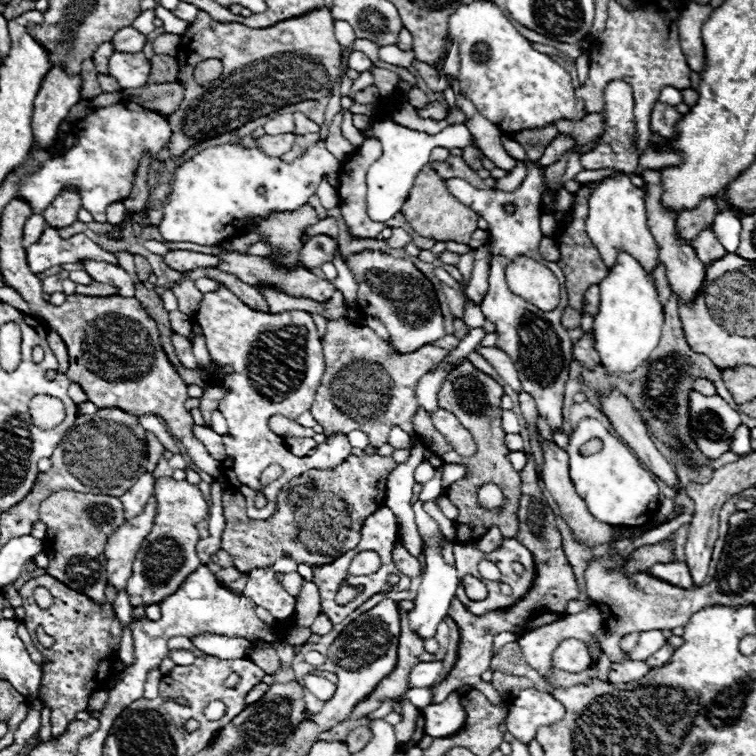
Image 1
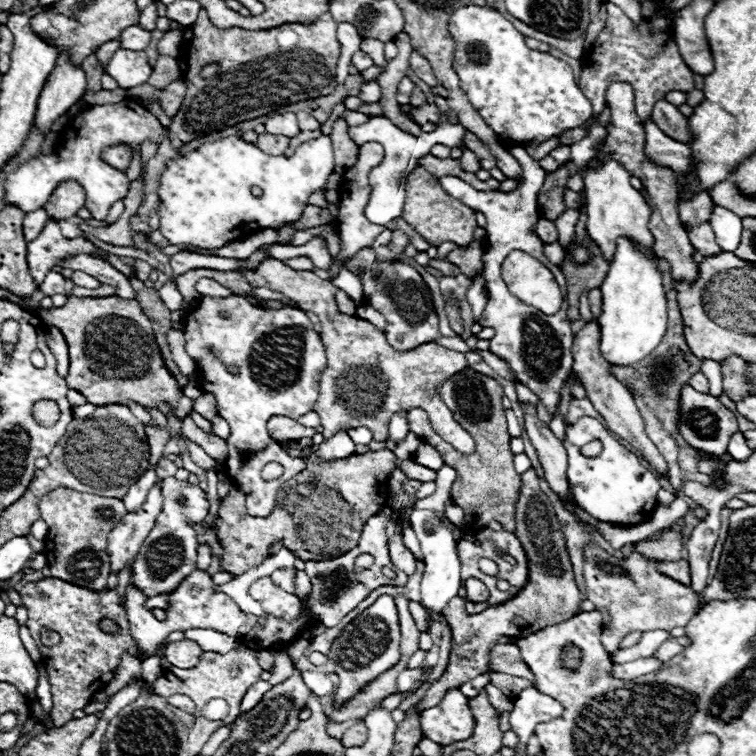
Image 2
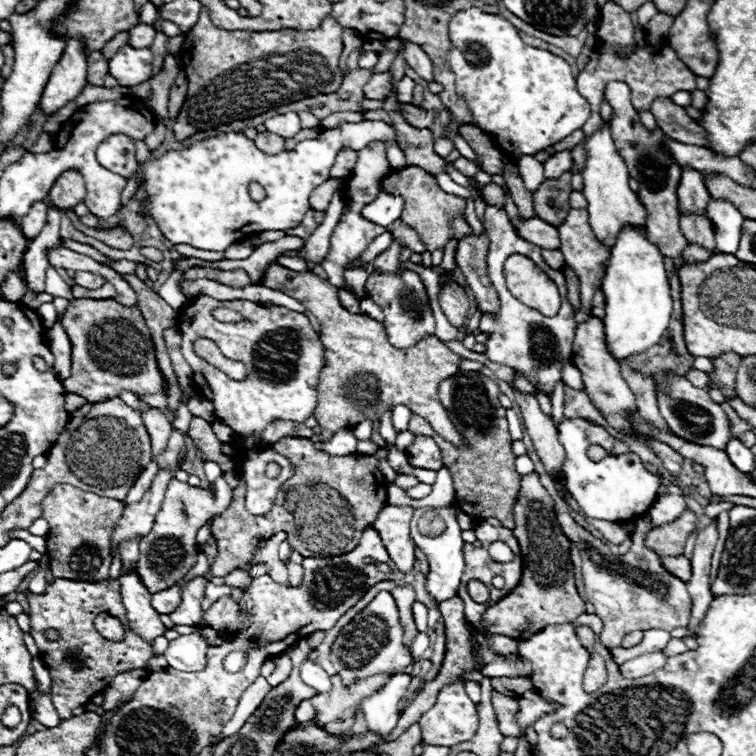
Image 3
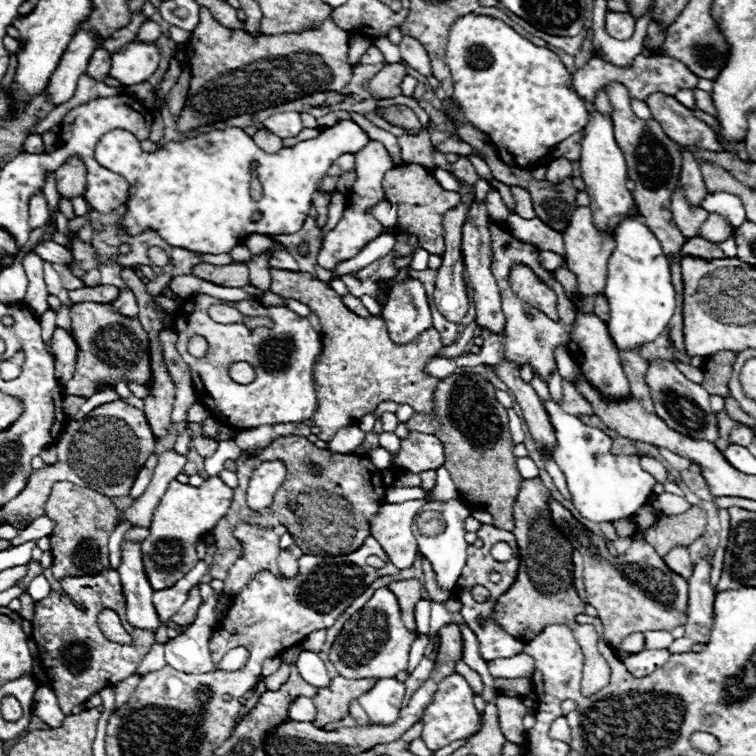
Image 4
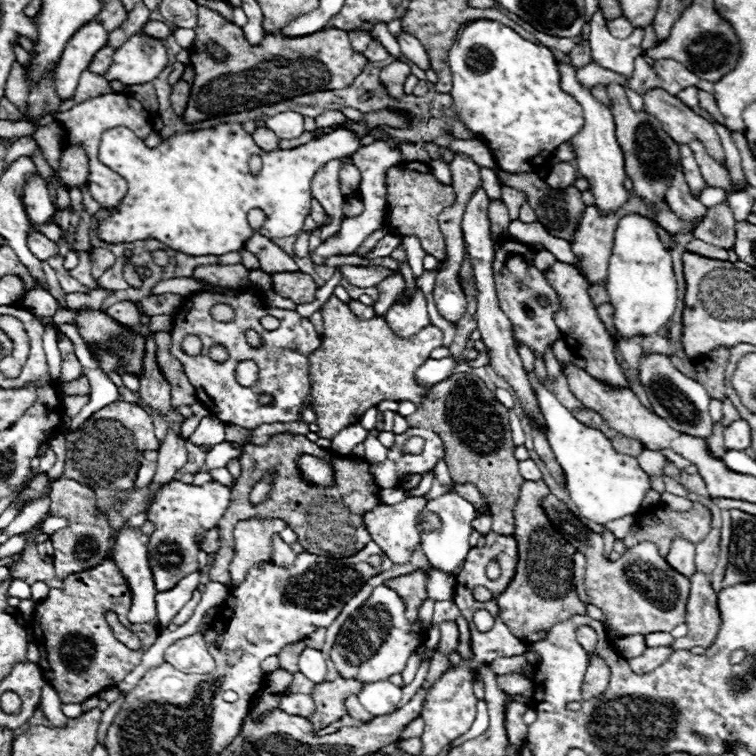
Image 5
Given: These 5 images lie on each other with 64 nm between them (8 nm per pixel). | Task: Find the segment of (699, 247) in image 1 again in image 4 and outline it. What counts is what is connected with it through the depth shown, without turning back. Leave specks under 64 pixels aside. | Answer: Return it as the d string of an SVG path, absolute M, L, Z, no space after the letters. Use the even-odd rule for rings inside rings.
M678 182L674 188L674 196L672 196L672 214L674 214L674 222L680 228L680 232L686 238L696 238L700 226L706 222L708 212L702 206L692 206L682 190L682 184Z

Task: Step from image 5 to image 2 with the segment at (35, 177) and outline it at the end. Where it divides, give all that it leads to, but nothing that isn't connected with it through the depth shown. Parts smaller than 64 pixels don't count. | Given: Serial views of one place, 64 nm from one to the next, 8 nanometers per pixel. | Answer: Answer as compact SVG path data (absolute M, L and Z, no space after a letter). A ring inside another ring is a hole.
M38 208L38 210L34 210L34 212L28 212L28 214L24 216L24 226L22 226L22 228L24 228L24 238L26 238L28 242L34 240L34 238L42 232L46 220L48 220L48 214L46 214L44 208Z

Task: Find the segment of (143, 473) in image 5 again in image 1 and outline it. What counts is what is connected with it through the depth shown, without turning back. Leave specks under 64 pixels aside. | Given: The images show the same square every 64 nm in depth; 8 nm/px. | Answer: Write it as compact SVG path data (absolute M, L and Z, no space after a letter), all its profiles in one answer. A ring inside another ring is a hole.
M146 472L146 474L142 474L142 476L136 480L136 484L134 484L126 494L120 496L122 506L124 506L124 516L126 516L126 520L138 516L138 514L144 510L144 506L146 506L148 498L152 496L152 492L154 492L154 474Z

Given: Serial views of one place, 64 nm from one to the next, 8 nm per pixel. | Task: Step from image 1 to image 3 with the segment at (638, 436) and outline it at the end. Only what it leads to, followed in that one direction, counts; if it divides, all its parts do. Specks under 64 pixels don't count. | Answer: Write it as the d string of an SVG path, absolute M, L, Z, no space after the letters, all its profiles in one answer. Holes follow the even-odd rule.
M590 316L586 322L578 324L576 334L574 334L574 344L572 344L572 364L580 370L586 394L590 396L594 406L602 412L602 416L608 420L608 424L614 430L626 432L630 428L630 424L626 422L624 414L634 410L636 402L634 402L632 390L628 388L628 384L620 372L620 362L608 350L606 336L604 336L604 324L600 318Z

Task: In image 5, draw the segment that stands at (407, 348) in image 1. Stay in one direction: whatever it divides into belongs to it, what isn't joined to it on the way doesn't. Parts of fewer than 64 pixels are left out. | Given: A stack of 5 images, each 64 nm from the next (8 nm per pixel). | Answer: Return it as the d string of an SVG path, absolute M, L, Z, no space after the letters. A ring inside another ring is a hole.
M416 290L414 298L410 304L394 304L388 314L384 316L384 320L388 322L390 330L396 334L396 336L402 336L402 338L408 338L412 334L416 334L418 330L426 328L430 324L430 318L428 318L428 310L426 310L426 300L422 296L420 290Z

